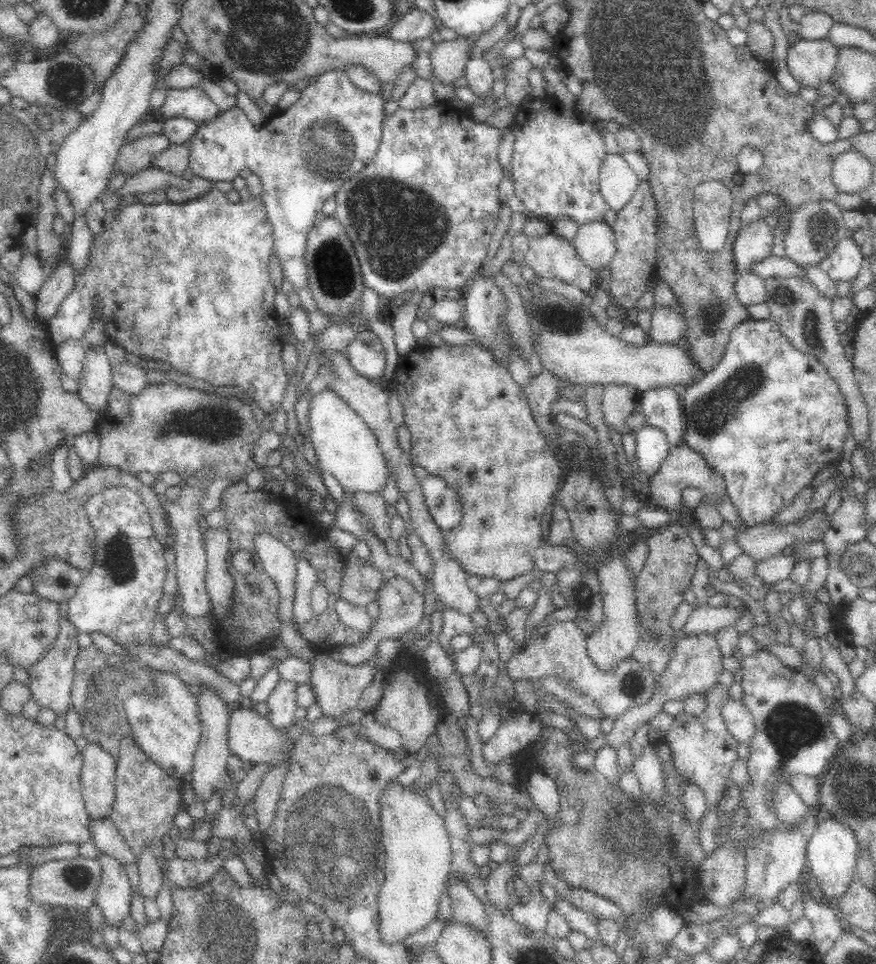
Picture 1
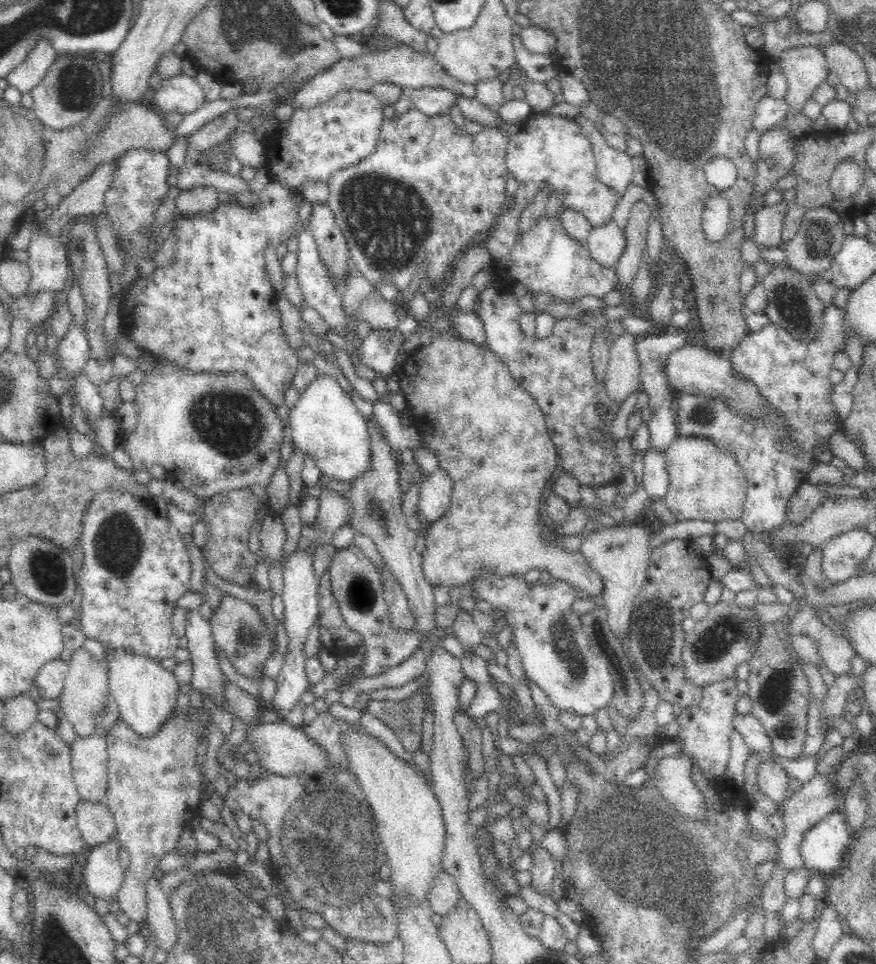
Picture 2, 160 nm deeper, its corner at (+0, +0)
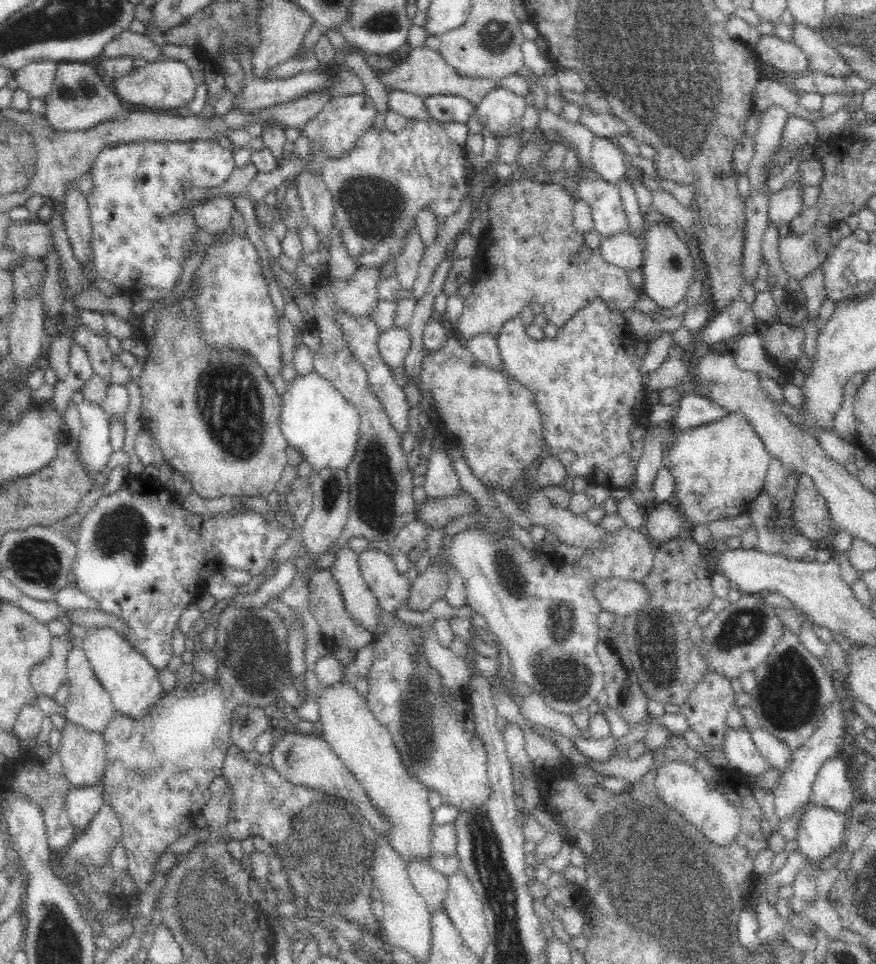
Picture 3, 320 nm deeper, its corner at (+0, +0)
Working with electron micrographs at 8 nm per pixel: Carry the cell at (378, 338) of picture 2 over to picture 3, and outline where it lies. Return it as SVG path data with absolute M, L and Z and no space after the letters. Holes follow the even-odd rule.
M394 327L383 331L382 338L378 340L382 359L392 368L404 366L404 361L412 348L410 331L406 328Z

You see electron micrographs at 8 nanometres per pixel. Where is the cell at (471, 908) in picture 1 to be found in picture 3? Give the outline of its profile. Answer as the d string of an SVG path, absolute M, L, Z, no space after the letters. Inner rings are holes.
M418 859L406 862L406 875L430 912L443 906L446 894L446 877L434 872L427 861Z

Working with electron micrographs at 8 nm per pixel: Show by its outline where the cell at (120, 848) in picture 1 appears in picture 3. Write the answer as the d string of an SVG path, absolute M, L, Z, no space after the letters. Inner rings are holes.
M103 779L94 784L78 786L70 784L64 794L64 811L72 827L80 833L84 831L100 808L104 796Z

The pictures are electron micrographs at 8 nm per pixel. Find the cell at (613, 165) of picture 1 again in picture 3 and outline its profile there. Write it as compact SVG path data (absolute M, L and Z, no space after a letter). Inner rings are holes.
M596 137L591 146L594 170L608 183L617 183L624 173L629 172L627 156L623 148L606 137Z

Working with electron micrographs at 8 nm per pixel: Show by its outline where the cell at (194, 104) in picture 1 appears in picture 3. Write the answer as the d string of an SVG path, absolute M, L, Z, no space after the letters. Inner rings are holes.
M165 58L154 62L148 60L144 66L131 68L127 74L120 77L106 77L101 69L99 72L122 102L144 106L156 112L187 106L188 102L194 98L196 90L188 66L175 59Z

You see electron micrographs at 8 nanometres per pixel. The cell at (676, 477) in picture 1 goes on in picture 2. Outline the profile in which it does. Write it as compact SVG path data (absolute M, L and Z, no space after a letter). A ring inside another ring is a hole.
M678 436L664 452L669 488L663 502L676 521L732 522L740 519L750 485L736 455L703 436Z

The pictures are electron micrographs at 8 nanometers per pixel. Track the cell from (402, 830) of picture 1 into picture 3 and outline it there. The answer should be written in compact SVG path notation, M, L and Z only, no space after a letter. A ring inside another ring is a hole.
M340 680L331 684L319 681L314 692L319 706L321 729L318 736L329 744L336 757L354 774L366 789L374 806L396 825L389 842L405 862L428 859L430 826L433 809L428 807L429 790L416 783L401 762L394 740L386 726L374 716L363 695L354 683Z

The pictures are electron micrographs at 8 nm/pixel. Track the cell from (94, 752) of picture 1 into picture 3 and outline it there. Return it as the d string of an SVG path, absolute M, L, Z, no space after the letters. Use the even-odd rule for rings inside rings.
M72 722L62 728L59 748L64 776L70 784L86 786L103 778L106 746L100 732L88 731Z

